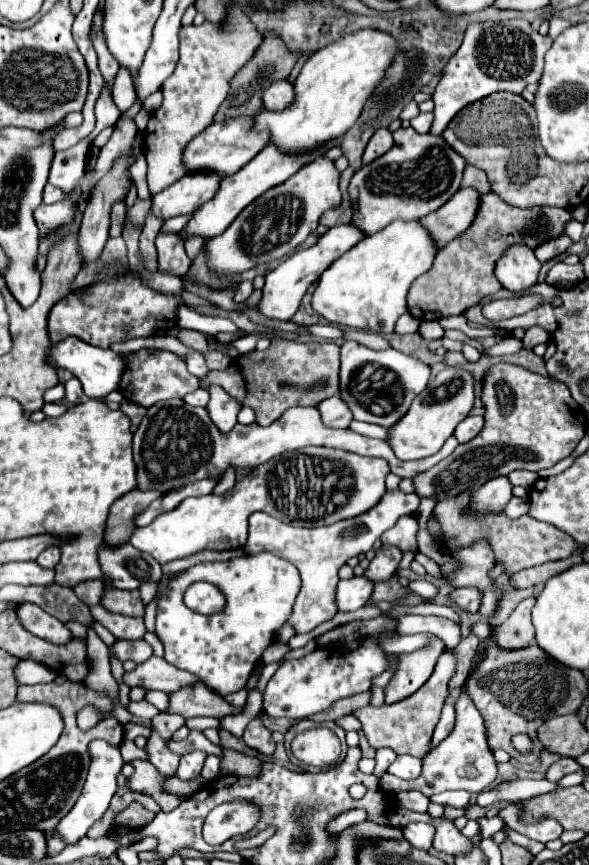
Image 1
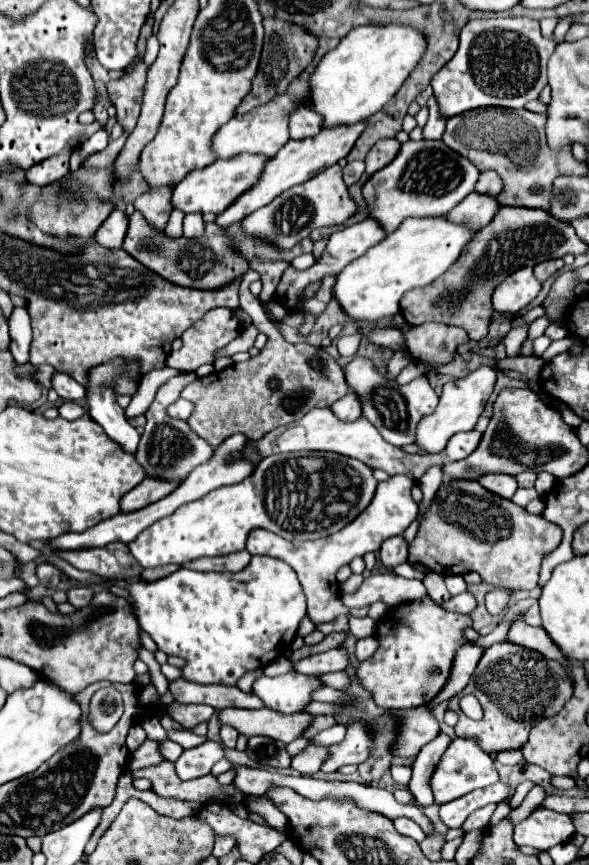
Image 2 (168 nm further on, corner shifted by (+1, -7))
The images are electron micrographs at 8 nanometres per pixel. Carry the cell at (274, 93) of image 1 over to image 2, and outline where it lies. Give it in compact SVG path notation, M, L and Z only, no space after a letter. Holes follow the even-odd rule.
M300 105L290 115L290 137L292 139L308 139L322 131L322 117L310 107Z

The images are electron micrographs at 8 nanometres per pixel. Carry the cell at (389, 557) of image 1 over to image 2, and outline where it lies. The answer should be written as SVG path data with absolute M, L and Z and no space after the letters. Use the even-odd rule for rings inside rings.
M402 535L386 539L382 543L382 549L380 549L380 559L388 569L394 569L396 565L404 563L408 559L408 543L406 543L406 539Z

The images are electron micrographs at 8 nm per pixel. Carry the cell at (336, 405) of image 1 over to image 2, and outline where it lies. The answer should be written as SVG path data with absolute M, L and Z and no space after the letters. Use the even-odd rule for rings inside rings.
M350 391L346 397L338 399L332 405L332 411L342 421L354 421L354 419L362 417L362 403L358 403L358 395L354 395L354 391Z

